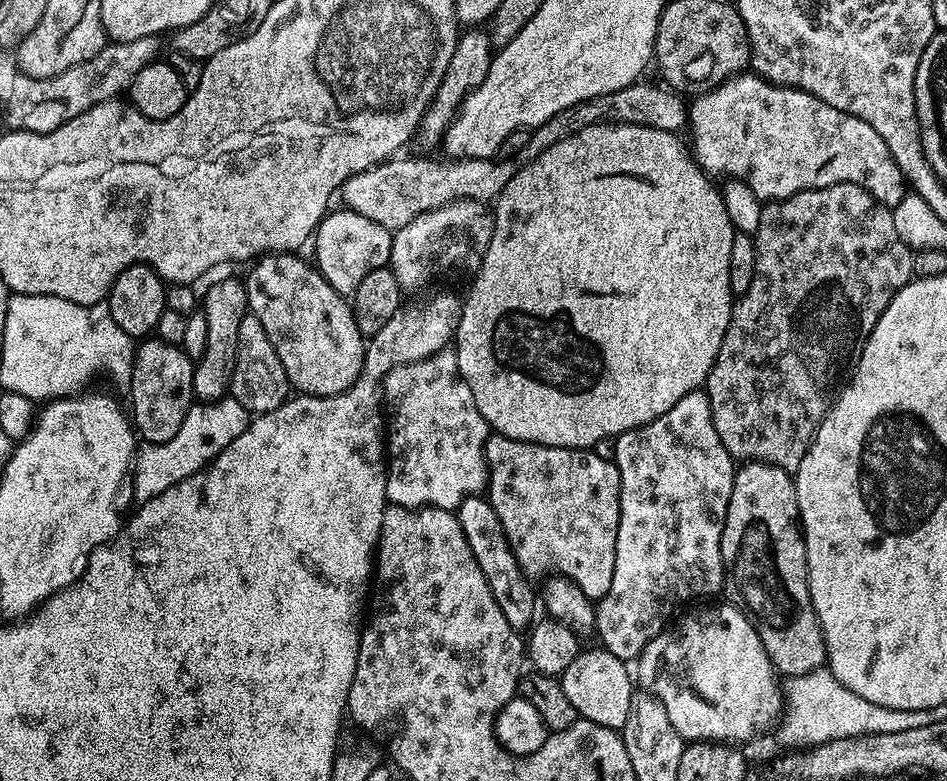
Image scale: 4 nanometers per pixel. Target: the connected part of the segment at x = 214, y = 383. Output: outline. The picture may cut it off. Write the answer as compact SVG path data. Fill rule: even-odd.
M216 280L202 296L202 311L206 318L207 339L205 352L195 361L193 397L197 401L207 402L220 400L230 388L234 358L238 354L238 326L242 326L242 318L249 315L248 292L244 288L244 280Z

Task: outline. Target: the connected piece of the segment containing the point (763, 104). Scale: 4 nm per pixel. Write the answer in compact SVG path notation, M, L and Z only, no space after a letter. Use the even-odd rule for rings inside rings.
M739 74L716 88L701 91L695 98L687 113L687 127L692 128L690 151L696 163L705 170L721 168L725 177L743 180L761 202L785 200L799 192L825 188L837 182L862 186L880 204L891 209L896 208L906 194L904 175L882 134L878 134L874 126L862 122L862 118L826 106L826 102L814 98L814 94L772 84L755 74Z

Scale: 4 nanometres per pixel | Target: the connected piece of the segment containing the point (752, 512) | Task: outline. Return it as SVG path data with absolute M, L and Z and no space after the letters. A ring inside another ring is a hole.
M757 460L741 463L737 467L722 530L722 592L728 595L725 596L727 603L733 604L754 626L766 654L772 660L773 669L777 673L784 672L785 677L813 672L826 660L824 635L810 602L806 546L799 518L796 481L786 470Z

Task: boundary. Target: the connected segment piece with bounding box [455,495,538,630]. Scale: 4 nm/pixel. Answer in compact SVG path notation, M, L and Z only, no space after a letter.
M483 495L468 496L461 502L460 507L455 509L455 513L460 520L462 534L466 534L466 542L470 542L470 550L478 566L482 566L482 574L490 586L490 594L494 594L494 602L498 602L498 610L506 614L506 622L510 622L512 628L527 629L537 615L535 612L536 604L538 608L538 596L537 593L536 596L532 593L532 588L528 585L531 584L529 577L520 569L520 563L508 545L508 539L492 505Z

